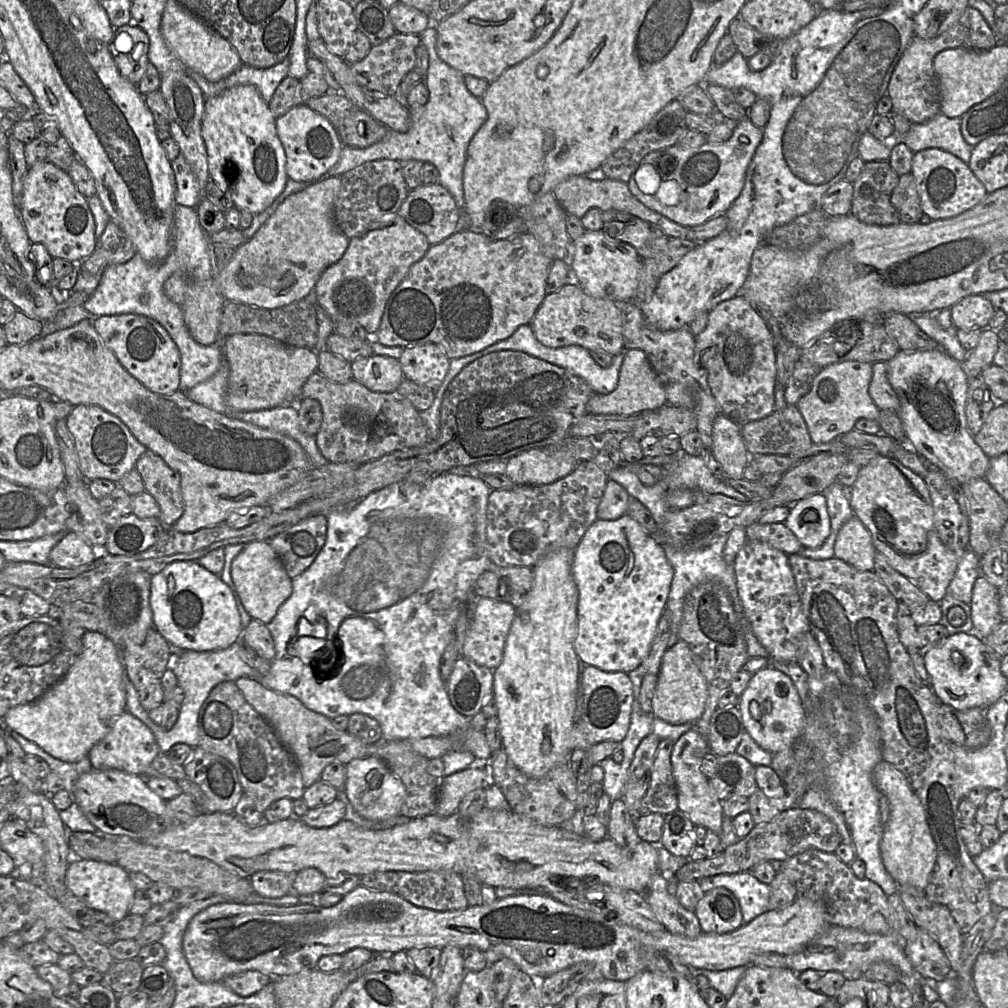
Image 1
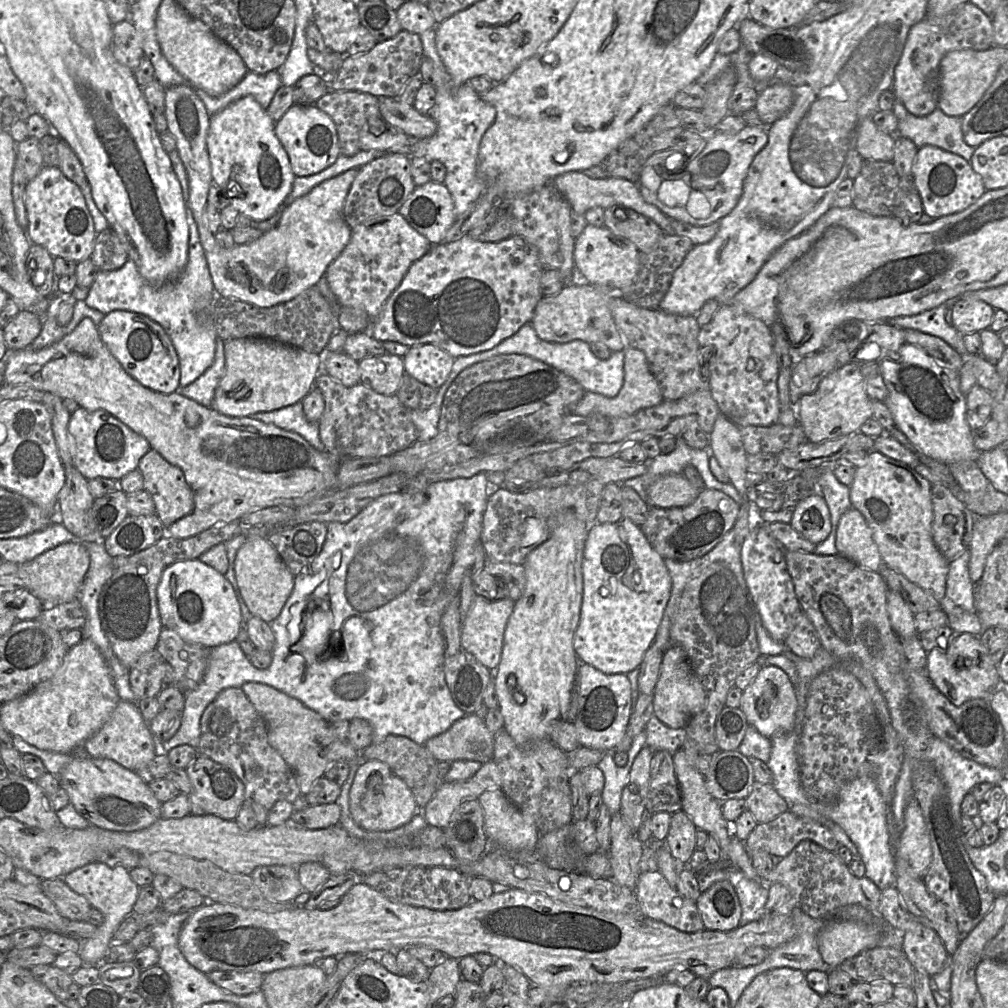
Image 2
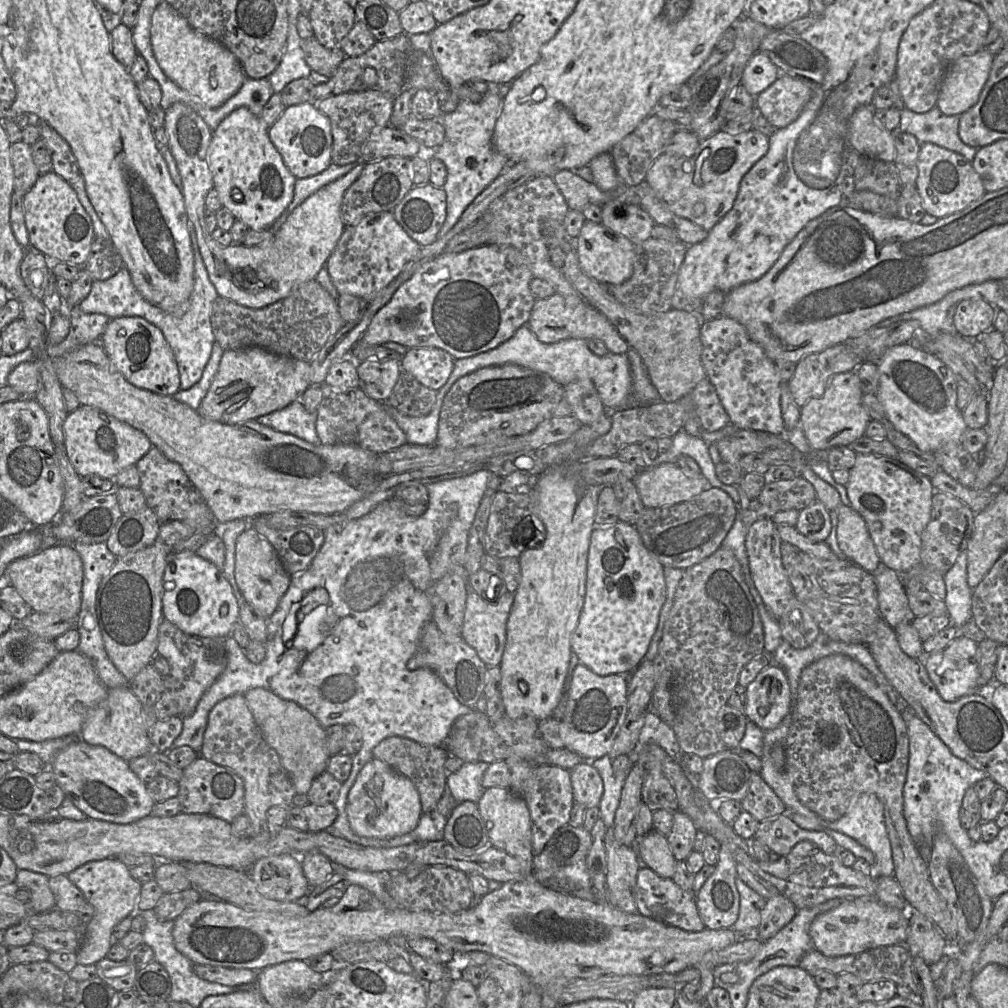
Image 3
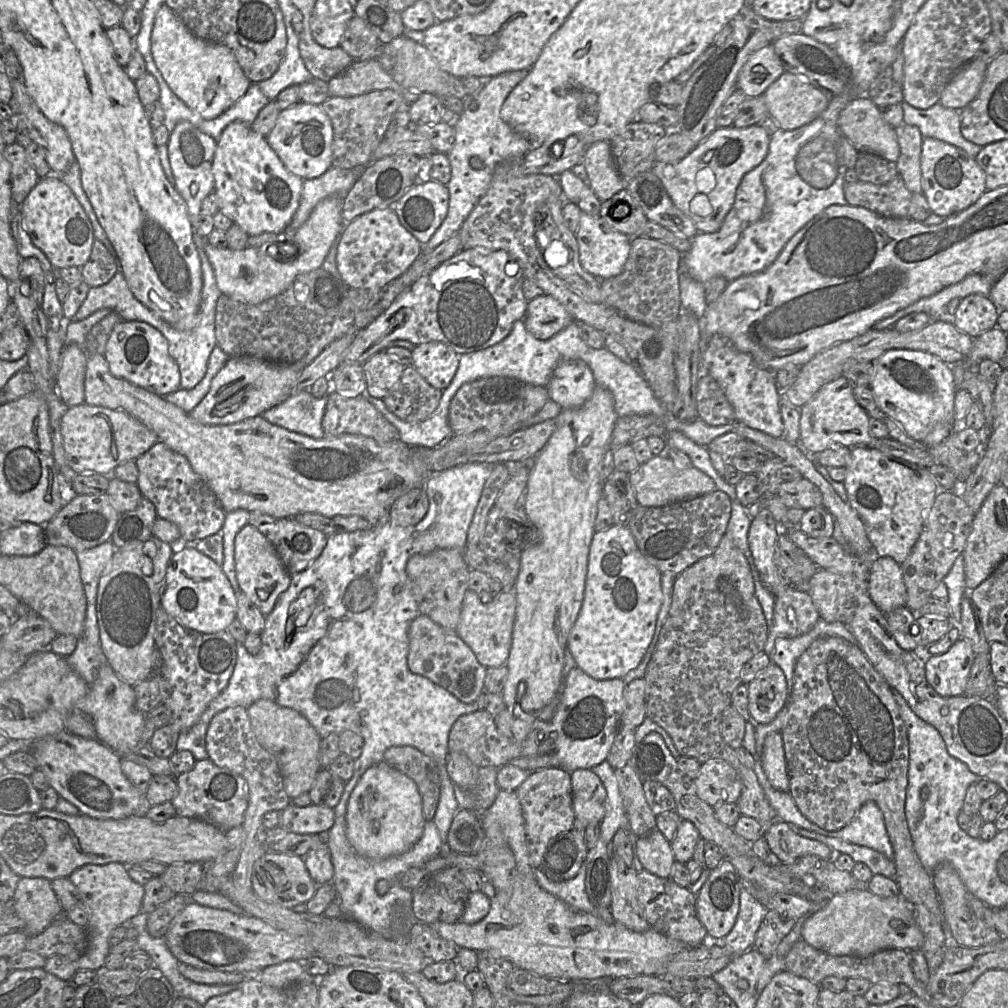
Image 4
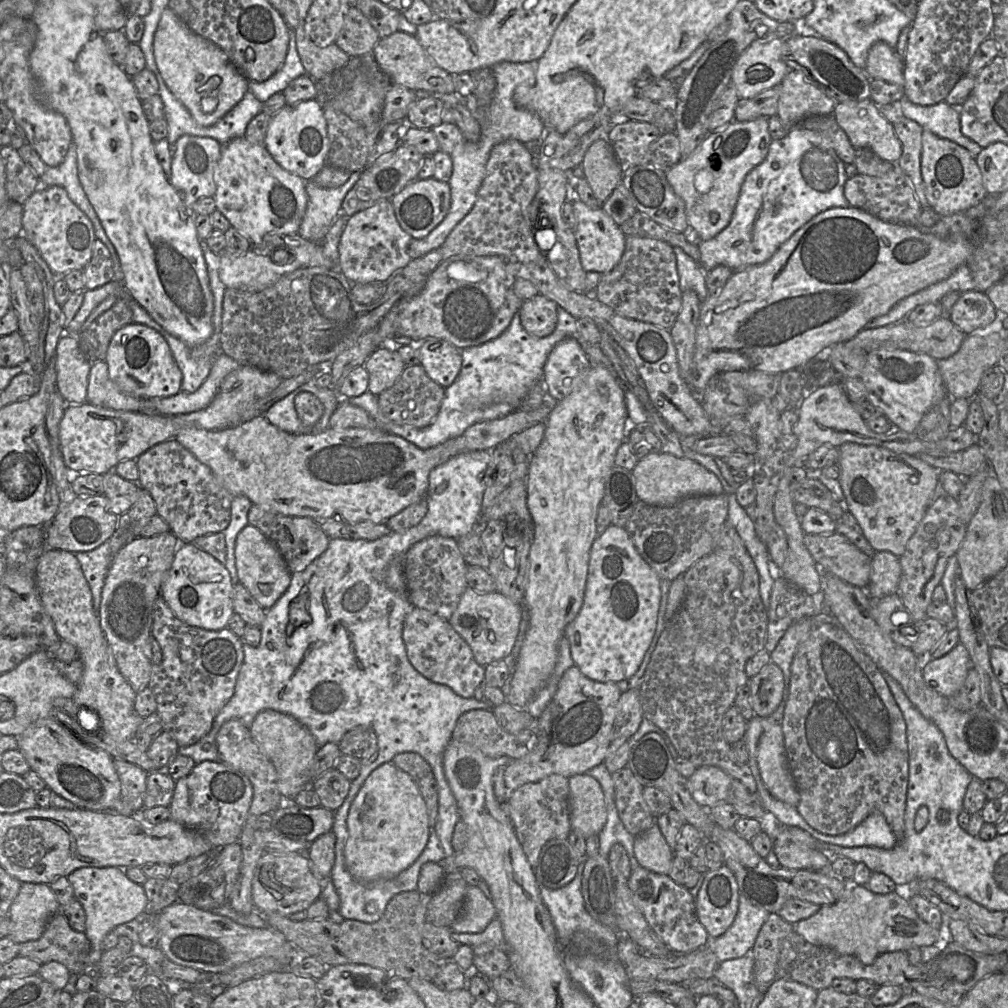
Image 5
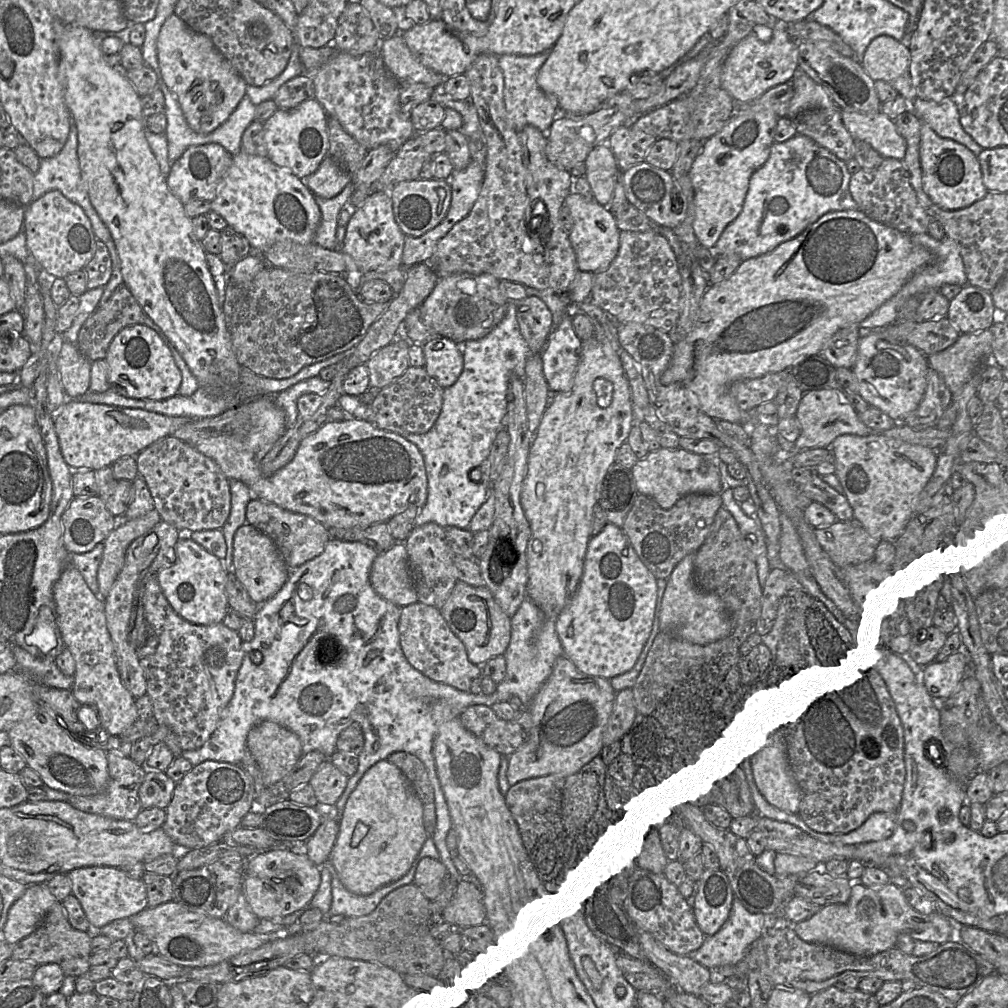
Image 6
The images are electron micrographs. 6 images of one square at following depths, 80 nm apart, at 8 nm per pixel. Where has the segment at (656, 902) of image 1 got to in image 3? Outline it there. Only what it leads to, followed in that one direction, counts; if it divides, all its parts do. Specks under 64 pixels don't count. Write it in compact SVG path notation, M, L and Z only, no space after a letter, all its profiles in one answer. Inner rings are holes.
M646 866L638 870L635 902L637 912L653 920L687 932L700 932L706 928L696 906L695 894L692 891L682 890L672 879L662 878Z

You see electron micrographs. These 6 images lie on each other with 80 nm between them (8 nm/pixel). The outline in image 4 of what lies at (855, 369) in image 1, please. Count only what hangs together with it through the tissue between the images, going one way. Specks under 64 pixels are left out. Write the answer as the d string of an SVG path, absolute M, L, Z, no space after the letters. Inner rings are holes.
M843 375L823 385L814 397L800 408L800 437L798 443L817 455L829 446L840 444L850 449L868 446L874 441L869 429L870 418L853 394L853 384Z

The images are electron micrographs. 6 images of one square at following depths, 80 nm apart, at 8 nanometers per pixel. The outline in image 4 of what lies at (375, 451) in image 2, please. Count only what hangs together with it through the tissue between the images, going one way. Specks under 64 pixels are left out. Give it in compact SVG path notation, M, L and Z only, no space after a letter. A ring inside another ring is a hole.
M334 390L327 394L322 428L327 436L361 435L379 443L400 439L397 429L370 403L366 395L345 396Z

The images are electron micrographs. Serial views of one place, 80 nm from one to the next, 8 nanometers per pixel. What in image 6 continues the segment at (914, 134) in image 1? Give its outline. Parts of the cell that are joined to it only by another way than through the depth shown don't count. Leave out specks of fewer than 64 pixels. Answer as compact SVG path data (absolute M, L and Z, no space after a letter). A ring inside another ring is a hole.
M954 96L941 101L923 100L917 97L909 104L909 110L922 122L928 124L940 137L965 145L977 156L983 150L963 129L958 100Z

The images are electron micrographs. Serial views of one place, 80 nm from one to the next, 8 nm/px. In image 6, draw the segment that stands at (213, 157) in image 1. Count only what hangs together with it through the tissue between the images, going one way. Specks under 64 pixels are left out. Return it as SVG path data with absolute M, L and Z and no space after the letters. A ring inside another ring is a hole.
M242 151L233 156L231 165L218 184L216 197L210 202L210 209L210 212L220 215L229 227L245 237L250 247L257 252L263 252L281 240L300 244L313 243L321 219L315 197L301 179L272 163L267 156L249 155Z

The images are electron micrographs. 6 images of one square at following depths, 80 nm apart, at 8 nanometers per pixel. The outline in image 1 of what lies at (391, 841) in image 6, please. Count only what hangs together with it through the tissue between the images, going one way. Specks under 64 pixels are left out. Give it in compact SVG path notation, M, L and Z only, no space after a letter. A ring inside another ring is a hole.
M367 756L362 759L354 759L346 767L346 780L343 791L353 809L363 818L373 821L386 820L400 816L408 792L390 769L379 759Z

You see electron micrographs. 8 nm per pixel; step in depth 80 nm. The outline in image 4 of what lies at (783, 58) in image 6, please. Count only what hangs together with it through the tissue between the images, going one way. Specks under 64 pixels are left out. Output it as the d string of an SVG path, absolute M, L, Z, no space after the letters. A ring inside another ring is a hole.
M769 44L754 52L743 65L738 75L737 87L747 98L758 97L784 72L773 45Z

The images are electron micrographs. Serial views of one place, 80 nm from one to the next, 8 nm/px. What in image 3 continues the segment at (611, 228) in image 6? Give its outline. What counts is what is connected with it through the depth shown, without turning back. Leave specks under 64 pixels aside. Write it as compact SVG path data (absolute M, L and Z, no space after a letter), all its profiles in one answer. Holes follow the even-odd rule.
M586 220L577 237L577 254L582 270L604 285L618 285L628 280L634 269L635 245L602 223Z

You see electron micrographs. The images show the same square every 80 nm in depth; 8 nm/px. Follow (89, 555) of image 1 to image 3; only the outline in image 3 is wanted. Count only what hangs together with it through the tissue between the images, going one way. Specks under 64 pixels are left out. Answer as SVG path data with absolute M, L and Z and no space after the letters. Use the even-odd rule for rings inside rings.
M57 544L11 562L6 567L4 580L17 590L33 612L54 613L67 621L77 621L83 575L83 562L73 544Z

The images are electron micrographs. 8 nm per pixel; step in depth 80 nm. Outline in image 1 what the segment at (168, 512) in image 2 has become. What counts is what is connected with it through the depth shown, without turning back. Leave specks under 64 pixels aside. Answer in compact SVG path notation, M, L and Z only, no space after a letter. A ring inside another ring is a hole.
M150 450L138 459L135 469L160 507L161 522L172 527L184 513L180 474Z

